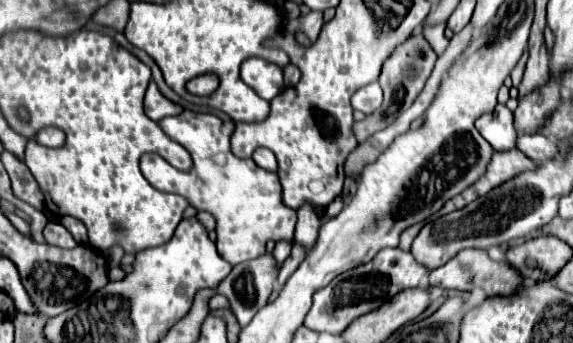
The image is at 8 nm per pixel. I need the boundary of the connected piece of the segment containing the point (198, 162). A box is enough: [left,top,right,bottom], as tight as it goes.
[140,110,296,266]

